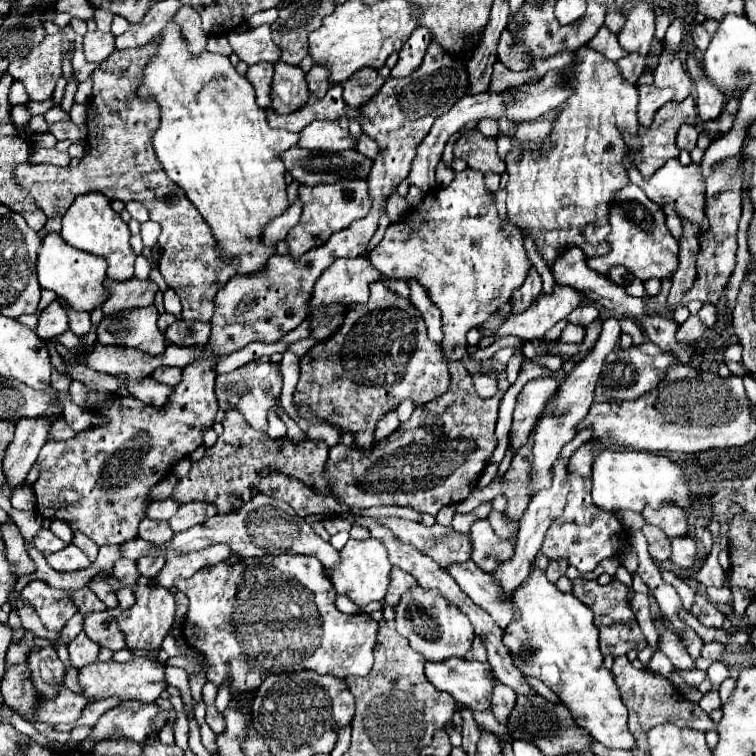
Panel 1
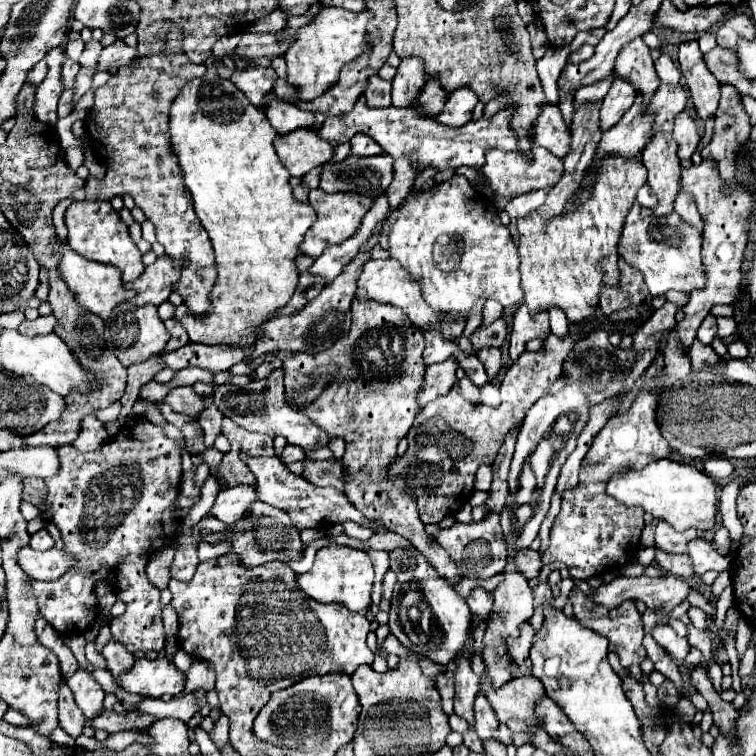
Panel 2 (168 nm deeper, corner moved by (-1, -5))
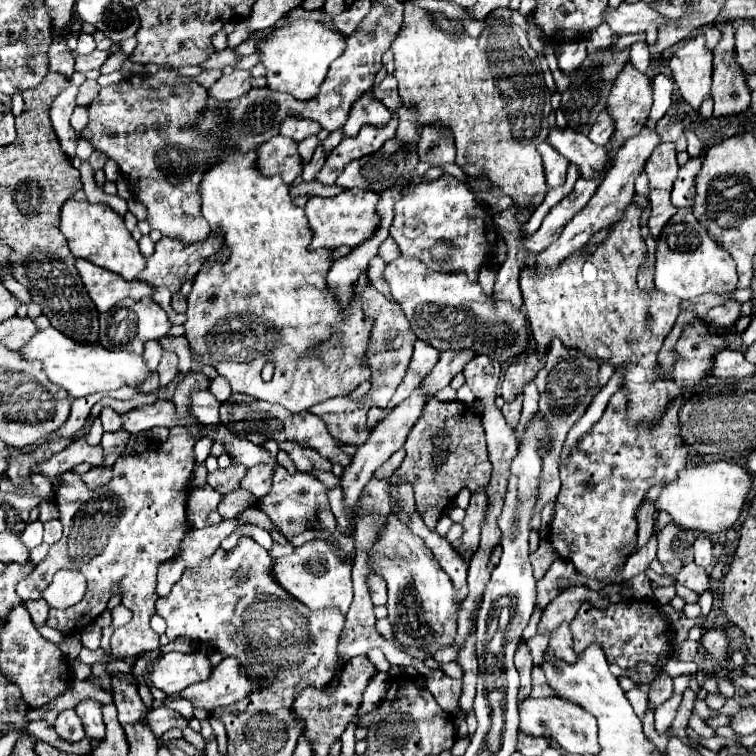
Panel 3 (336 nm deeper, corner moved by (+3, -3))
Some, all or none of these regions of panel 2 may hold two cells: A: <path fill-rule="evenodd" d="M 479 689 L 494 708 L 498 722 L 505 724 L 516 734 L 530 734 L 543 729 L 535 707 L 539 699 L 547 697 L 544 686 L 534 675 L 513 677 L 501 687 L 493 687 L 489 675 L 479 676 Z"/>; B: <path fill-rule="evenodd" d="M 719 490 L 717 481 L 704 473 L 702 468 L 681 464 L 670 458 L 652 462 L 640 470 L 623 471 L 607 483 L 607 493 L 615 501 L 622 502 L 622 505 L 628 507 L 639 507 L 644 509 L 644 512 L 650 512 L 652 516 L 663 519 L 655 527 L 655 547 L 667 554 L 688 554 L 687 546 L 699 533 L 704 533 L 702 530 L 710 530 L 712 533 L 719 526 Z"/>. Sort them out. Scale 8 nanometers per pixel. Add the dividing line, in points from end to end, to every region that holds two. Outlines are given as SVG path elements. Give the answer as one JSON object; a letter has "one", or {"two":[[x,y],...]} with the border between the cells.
{"A":"one","B":{"two":[[663,521],[665,520],[678,531],[693,527],[698,533]]}}

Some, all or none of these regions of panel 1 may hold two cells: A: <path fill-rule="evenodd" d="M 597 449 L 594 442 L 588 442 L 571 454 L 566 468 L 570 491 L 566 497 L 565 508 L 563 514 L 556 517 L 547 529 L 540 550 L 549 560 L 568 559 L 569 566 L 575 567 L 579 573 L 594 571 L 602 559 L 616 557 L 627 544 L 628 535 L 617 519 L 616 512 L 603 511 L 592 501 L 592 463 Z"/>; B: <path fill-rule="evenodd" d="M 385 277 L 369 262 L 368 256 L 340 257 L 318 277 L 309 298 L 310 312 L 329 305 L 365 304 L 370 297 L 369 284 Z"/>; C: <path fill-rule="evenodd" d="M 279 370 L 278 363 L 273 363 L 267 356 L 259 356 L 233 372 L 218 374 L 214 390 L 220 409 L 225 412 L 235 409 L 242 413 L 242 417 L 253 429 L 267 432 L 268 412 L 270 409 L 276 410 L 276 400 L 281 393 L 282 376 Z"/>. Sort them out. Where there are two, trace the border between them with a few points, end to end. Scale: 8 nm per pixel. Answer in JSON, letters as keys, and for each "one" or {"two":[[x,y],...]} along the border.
{"A":"one","B":"one","C":"one"}

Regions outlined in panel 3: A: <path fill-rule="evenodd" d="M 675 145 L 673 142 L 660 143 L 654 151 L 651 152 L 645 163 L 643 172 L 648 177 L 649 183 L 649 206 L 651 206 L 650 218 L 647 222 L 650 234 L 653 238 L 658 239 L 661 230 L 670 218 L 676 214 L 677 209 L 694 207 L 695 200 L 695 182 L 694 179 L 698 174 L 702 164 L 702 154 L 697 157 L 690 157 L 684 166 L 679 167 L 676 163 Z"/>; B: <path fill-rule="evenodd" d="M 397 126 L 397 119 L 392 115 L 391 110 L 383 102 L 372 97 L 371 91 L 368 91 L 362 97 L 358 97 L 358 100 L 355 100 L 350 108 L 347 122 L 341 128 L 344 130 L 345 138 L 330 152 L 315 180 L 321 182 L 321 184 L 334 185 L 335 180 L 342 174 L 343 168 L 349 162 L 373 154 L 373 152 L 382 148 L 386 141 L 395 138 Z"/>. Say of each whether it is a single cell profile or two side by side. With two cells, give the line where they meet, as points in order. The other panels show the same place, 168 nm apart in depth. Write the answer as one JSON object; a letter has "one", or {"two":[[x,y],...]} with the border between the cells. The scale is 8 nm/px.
{"A":{"two":[[679,167],[670,193],[670,201],[676,209]]},"B":{"two":[[392,115],[383,127],[366,124],[354,136],[345,137]]}}

